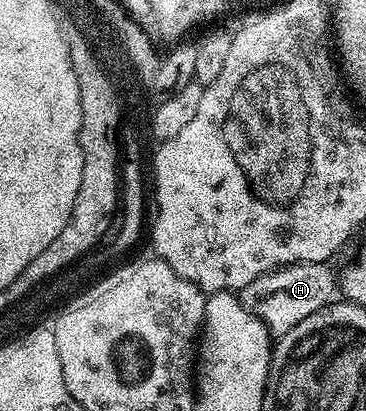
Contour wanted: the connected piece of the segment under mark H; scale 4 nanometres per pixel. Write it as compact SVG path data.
M320 261L273 269L239 290L241 302L269 328L274 338L282 337L295 323L303 323L307 315L315 315L315 311L333 304L339 293L339 277L329 268L326 262Z

